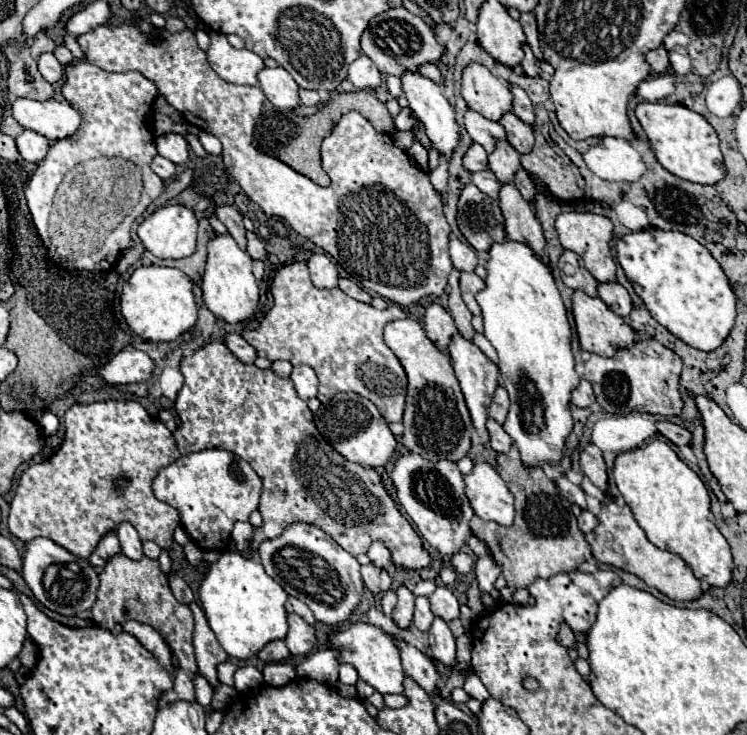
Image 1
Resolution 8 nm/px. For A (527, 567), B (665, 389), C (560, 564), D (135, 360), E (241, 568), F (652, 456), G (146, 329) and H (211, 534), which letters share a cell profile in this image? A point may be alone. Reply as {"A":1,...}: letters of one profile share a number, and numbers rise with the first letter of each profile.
{"A":1,"B":2,"C":1,"D":3,"E":4,"F":5,"G":6,"H":7}

